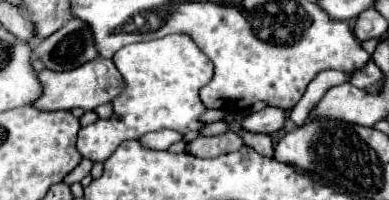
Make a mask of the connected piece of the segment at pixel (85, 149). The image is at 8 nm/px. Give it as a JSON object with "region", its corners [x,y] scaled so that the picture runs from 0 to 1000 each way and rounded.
{"region":[[[442,165],[416,195],[339,215],[314,235],[293,275],[293,325],[319,385],[314,465],[288,505],[288,575],[278,595],[252,595],[201,655],[195,745],[216,795],[237,815],[267,815],[293,745],[329,695],[360,695],[365,675],[406,645],[442,645],[458,665],[514,655],[530,635],[514,575],[530,555],[514,445],[545,395],[545,315],[519,275],[499,195],[478,165]]]}

